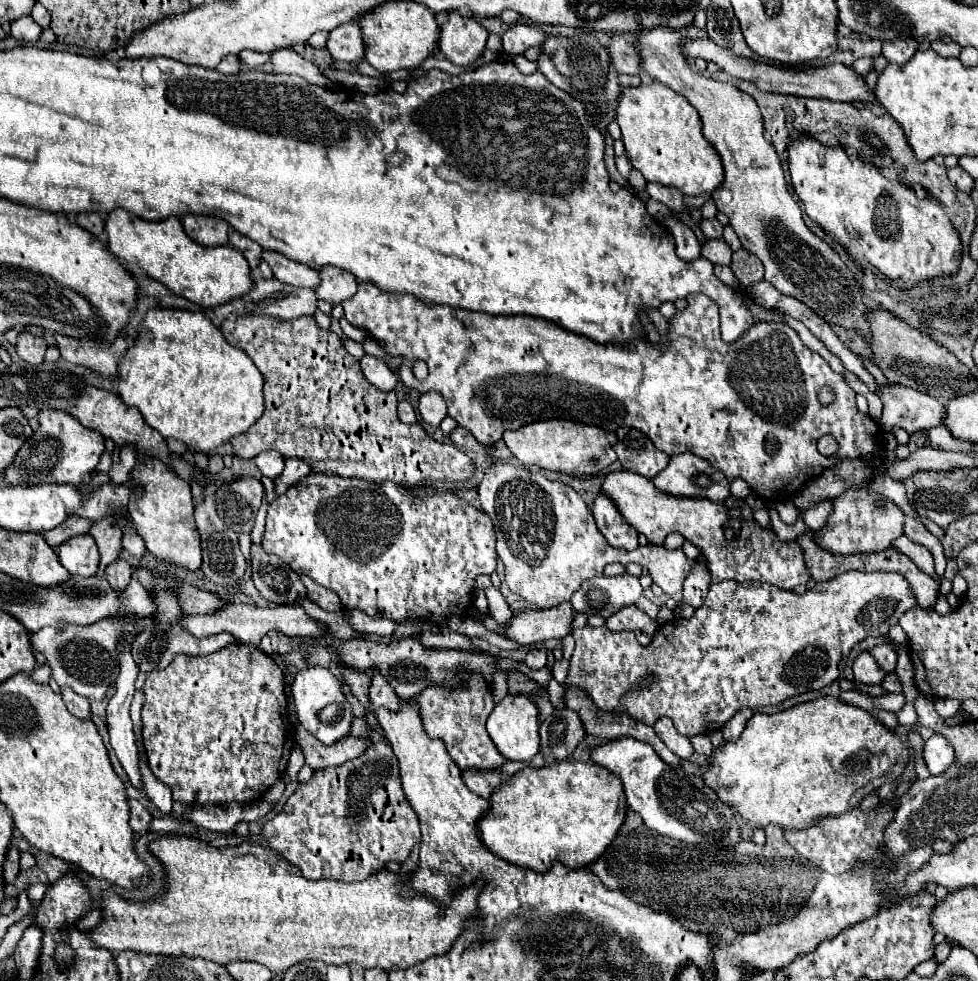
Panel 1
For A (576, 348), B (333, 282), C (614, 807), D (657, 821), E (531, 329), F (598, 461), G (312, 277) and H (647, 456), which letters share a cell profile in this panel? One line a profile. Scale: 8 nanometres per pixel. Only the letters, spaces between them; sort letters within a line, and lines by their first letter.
A E
B
C
D
F
G
H

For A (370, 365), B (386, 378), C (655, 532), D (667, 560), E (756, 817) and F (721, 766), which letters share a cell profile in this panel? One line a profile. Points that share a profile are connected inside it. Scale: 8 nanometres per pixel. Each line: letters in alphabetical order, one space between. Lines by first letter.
A B
C
D
E F

